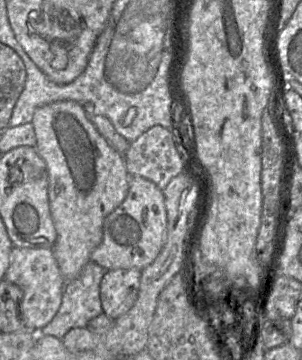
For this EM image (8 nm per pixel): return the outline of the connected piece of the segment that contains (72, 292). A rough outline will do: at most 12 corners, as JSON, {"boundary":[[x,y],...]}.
{"boundary":[[90,261],[66,282],[59,310],[38,334],[62,339],[102,314],[107,271]]}

